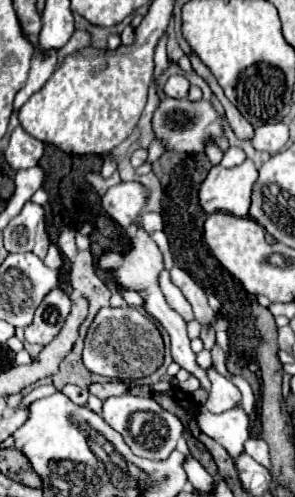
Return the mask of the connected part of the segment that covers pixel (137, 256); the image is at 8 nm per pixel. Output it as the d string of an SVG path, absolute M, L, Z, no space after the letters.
M140 219L132 225L136 227L134 235L128 239L128 247L122 251L104 251L98 257L98 269L108 271L112 275L112 279L122 287L122 289L132 289L136 293L140 293L140 297L144 299L144 309L162 323L162 327L168 331L170 341L172 341L172 359L186 371L190 371L198 381L202 388L209 390L211 388L210 379L206 375L206 369L202 369L196 361L196 353L190 349L190 339L186 333L186 321L166 303L164 293L160 289L160 273L164 271L164 261L162 261L162 253L158 249L158 245L152 241L150 233L144 231Z

